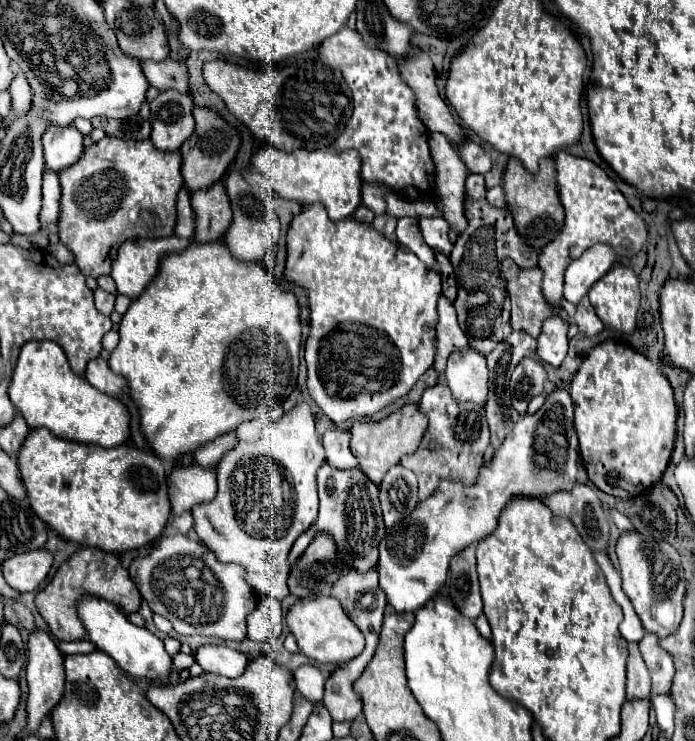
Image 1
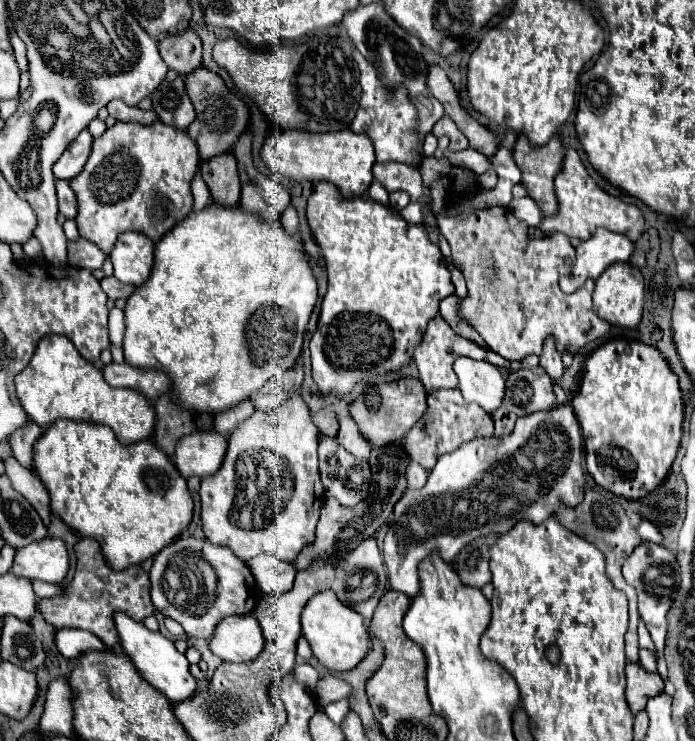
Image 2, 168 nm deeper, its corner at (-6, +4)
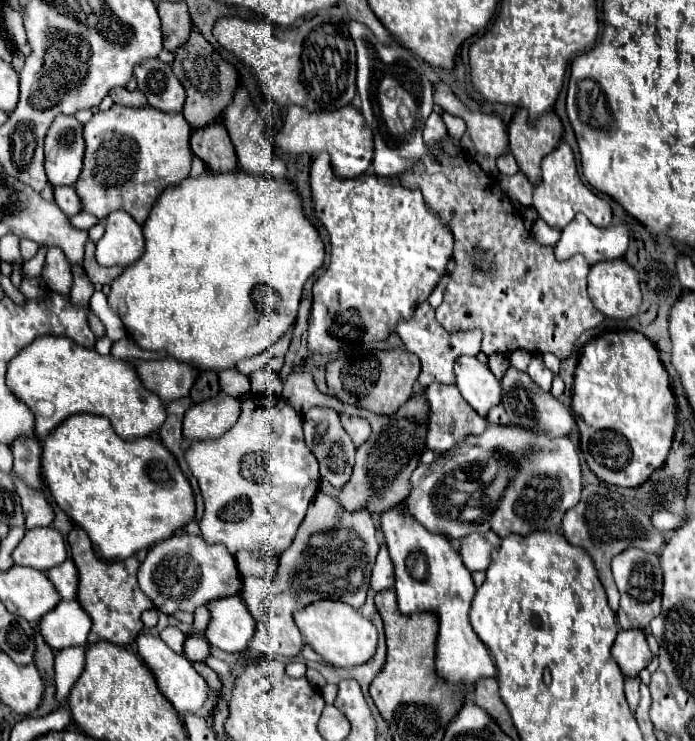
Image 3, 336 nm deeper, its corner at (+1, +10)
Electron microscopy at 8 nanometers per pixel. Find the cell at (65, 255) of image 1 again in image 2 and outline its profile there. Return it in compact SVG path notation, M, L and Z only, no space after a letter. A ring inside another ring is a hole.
M76 239L68 241L68 263L72 267L86 267L86 269L100 269L104 263L106 255L98 251L96 245L88 243L86 239Z

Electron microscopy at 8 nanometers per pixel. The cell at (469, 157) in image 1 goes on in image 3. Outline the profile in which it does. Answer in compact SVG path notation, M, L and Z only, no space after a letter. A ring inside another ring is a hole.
M511 153L501 155L501 157L497 159L497 167L499 167L499 171L501 171L501 173L507 173L507 175L515 175L515 173L519 171L517 161L515 161L515 157L513 157Z

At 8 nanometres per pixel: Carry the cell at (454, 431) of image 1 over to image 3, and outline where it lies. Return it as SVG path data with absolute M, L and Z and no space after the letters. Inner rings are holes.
M429 385L425 391L425 397L429 401L429 409L431 409L431 417L429 417L429 431L425 437L427 449L433 451L449 451L453 449L453 445L457 445L457 441L463 441L469 435L481 435L487 427L487 421L483 417L479 417L475 413L475 409L471 409L471 405L461 397L459 389L455 385Z

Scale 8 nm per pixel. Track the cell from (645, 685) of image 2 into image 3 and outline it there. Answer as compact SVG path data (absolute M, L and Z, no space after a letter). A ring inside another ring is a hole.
M621 629L613 643L611 653L625 677L639 675L639 671L643 671L651 661L645 629L629 629L629 631Z

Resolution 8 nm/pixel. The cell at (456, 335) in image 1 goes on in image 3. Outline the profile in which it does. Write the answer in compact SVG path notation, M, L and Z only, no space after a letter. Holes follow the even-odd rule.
M425 301L423 305L417 305L413 311L413 317L409 321L401 321L397 325L397 333L409 353L415 353L421 361L421 375L419 375L419 385L425 389L431 383L441 383L441 385L455 385L455 373L453 365L457 357L461 355L477 355L481 347L481 329L460 331L449 333L445 331L437 319L435 319L435 309Z

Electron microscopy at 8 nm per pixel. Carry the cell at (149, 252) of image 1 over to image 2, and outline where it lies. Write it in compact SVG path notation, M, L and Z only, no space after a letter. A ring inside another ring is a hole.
M136 231L122 233L110 253L114 263L114 277L128 285L142 285L152 271L154 243Z

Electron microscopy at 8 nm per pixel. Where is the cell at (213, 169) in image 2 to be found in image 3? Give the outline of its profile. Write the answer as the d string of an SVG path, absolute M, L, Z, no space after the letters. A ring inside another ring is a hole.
M221 119L191 133L191 149L211 171L235 171L237 153Z

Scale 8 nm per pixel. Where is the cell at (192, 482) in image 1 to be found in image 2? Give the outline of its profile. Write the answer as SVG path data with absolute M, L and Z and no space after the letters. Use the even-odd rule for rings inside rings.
M214 431L192 433L176 445L176 467L184 479L212 477L222 467L228 439Z

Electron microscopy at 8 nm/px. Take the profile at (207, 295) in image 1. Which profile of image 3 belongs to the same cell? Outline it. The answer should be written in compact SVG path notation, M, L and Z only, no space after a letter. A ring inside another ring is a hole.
M207 169L199 177L187 177L179 185L165 187L149 211L149 217L143 225L143 235L145 235L145 253L137 259L137 263L125 267L125 271L111 283L109 305L123 319L127 333L137 341L139 347L147 351L163 349L179 361L189 361L191 365L197 365L201 369L217 369L217 371L235 367L237 361L265 351L289 327L293 327L303 285L323 265L323 255L325 255L323 239L317 227L303 213L297 187L291 181L279 181L271 175L269 177L249 177L249 173L241 173L241 169L233 173L209 173Z

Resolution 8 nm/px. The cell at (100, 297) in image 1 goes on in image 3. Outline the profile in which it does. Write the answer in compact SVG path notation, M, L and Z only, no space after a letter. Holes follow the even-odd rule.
M93 241L85 243L85 269L93 285L109 285L123 271L123 267L119 265L113 265L113 267L99 265L95 261L95 243Z

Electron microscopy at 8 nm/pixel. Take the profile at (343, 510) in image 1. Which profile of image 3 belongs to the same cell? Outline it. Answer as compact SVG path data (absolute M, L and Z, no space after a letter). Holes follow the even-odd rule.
M313 407L303 415L303 429L305 429L305 441L309 449L315 453L321 469L321 479L329 479L329 483L337 489L341 489L353 471L353 461L355 461L355 445L345 433L339 413L329 407Z

